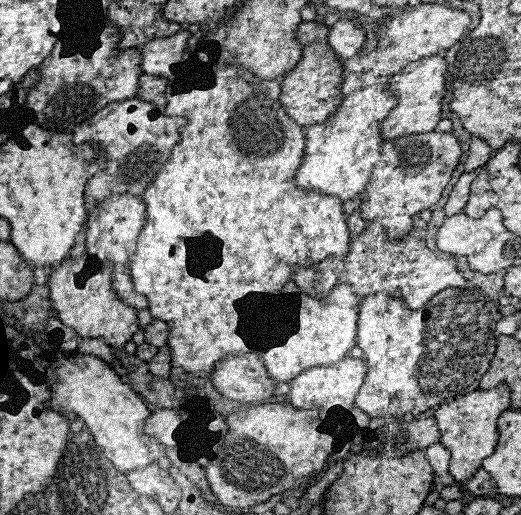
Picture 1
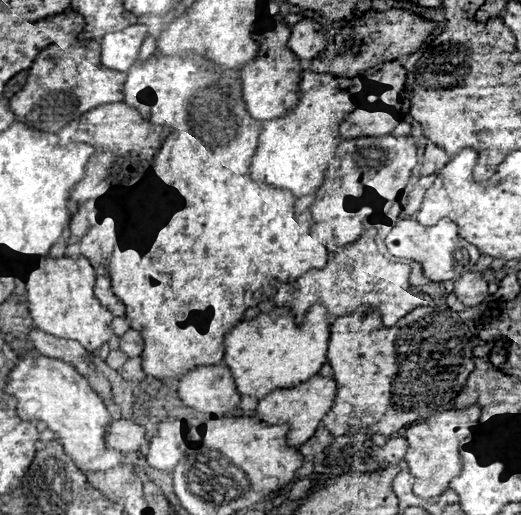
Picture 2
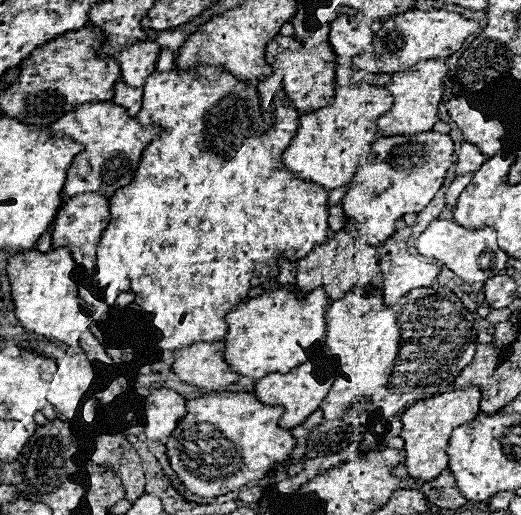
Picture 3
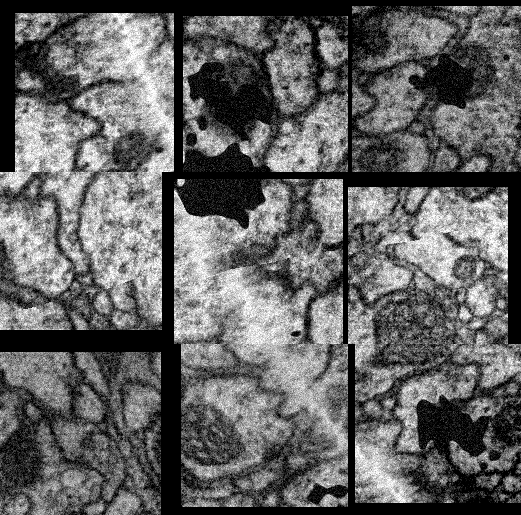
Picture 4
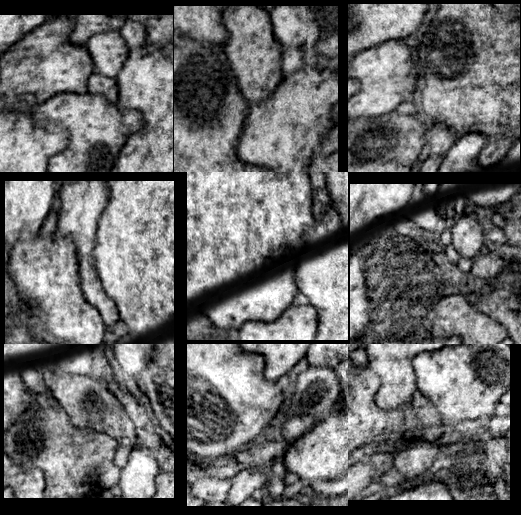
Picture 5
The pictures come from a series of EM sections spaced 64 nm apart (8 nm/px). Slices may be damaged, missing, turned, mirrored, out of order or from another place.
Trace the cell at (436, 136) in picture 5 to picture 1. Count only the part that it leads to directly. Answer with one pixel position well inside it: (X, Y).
(480, 153)

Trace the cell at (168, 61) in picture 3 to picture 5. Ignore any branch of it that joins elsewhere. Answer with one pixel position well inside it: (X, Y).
(135, 34)

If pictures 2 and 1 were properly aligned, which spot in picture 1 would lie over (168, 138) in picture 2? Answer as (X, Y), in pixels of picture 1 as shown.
(185, 128)

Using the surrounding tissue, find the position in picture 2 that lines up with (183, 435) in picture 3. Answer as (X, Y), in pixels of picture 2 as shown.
(186, 458)

